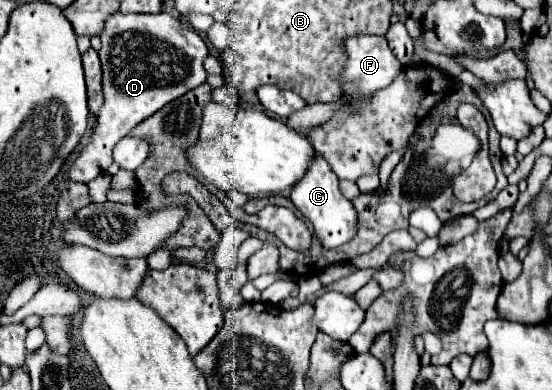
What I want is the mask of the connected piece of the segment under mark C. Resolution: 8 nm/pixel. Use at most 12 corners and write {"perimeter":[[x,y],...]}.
{"perimeter":[[321,154],[291,200],[325,248],[355,236],[357,212]]}

